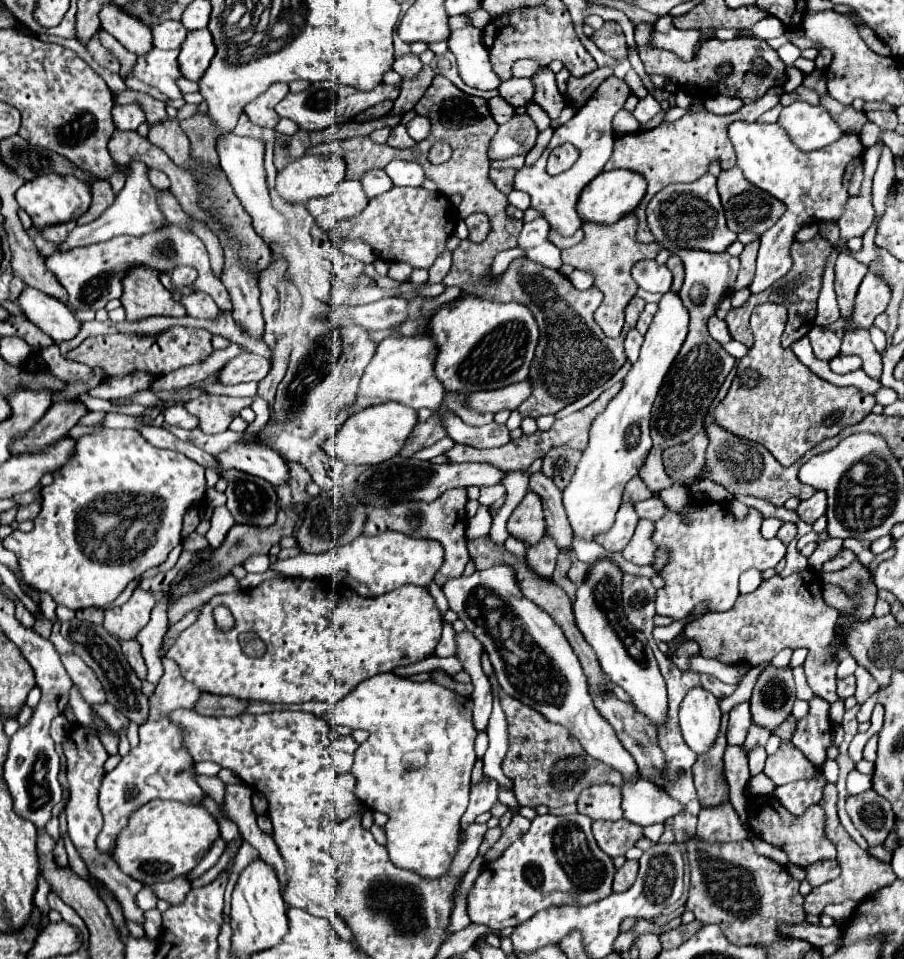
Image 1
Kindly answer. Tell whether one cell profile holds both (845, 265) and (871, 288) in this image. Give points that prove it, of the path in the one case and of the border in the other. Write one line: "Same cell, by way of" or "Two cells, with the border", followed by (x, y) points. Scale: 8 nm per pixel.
Two cells, with the border (841, 315), (844, 318), (850, 318), (853, 315), (857, 292), (864, 275), (869, 272)

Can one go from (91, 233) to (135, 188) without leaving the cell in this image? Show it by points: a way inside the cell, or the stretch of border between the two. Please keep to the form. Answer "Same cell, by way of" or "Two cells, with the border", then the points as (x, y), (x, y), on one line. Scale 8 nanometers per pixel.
Same cell, by way of (109, 228)

